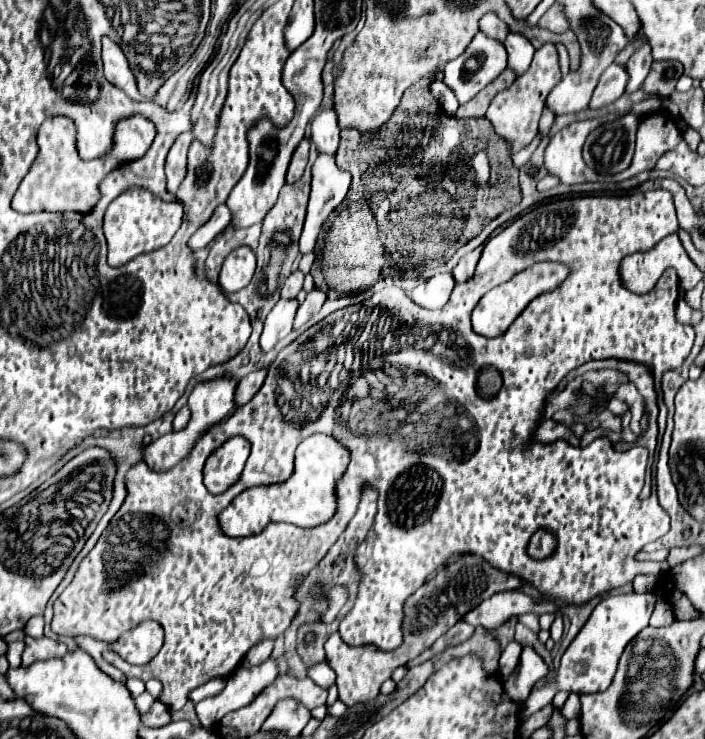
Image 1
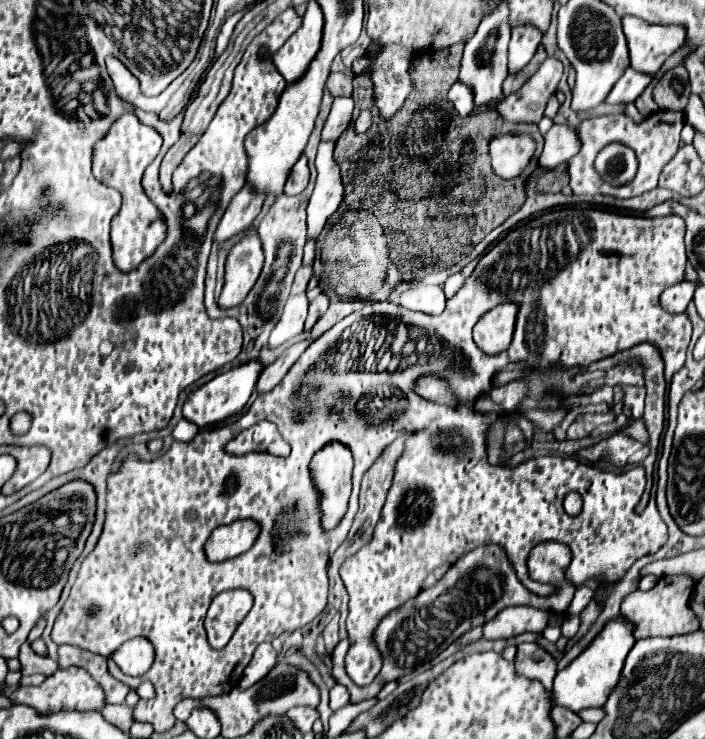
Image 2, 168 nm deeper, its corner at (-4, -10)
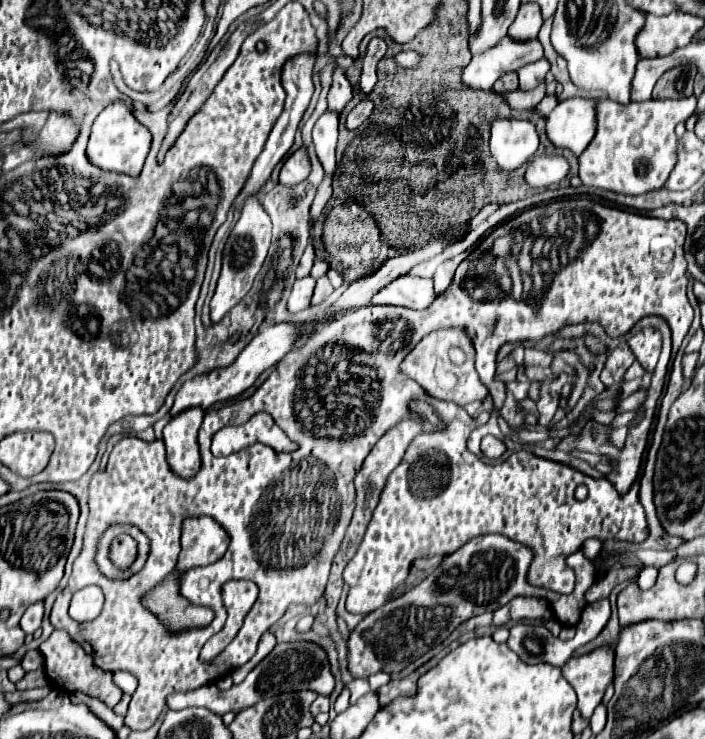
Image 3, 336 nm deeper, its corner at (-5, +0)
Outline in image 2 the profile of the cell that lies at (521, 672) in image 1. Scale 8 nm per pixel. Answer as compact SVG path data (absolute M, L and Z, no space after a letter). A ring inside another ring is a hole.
M519 644L517 646L517 656L515 656L515 664L519 664L519 668L515 670L519 676L525 676L529 680L541 680L545 690L551 690L553 686L553 678L555 678L555 658L547 660L543 654L535 656L529 654L533 648L539 648L537 644Z

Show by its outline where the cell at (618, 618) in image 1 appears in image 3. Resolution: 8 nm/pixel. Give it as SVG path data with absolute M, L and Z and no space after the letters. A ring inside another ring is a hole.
M602 646L586 656L572 658L562 674L578 694L578 710L584 718L590 718L614 678L614 648Z

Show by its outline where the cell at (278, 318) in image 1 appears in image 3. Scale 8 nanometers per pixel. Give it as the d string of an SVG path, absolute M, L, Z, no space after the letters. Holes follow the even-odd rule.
M306 276L306 278L300 278L300 280L294 282L292 294L288 298L288 310L292 314L296 314L296 312L300 312L300 310L304 310L304 308L310 306L314 284L316 284L316 280L312 276Z

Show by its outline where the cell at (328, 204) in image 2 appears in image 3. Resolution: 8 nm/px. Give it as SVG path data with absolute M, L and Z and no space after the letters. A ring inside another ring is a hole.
M326 110L314 124L312 138L314 138L316 154L326 170L326 174L332 174L336 170L334 150L336 150L336 138L338 138L338 112Z

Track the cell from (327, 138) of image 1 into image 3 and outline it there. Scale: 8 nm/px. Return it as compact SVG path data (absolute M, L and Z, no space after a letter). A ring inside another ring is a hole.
M336 66L332 74L332 86L328 92L328 108L342 112L342 108L352 100L352 86L346 78L346 68Z

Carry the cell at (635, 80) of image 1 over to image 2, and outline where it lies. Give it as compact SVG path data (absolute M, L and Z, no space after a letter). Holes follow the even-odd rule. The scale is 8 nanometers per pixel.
M623 16L621 22L631 52L631 68L637 72L653 76L683 46L685 30L681 26L657 26L637 16Z

